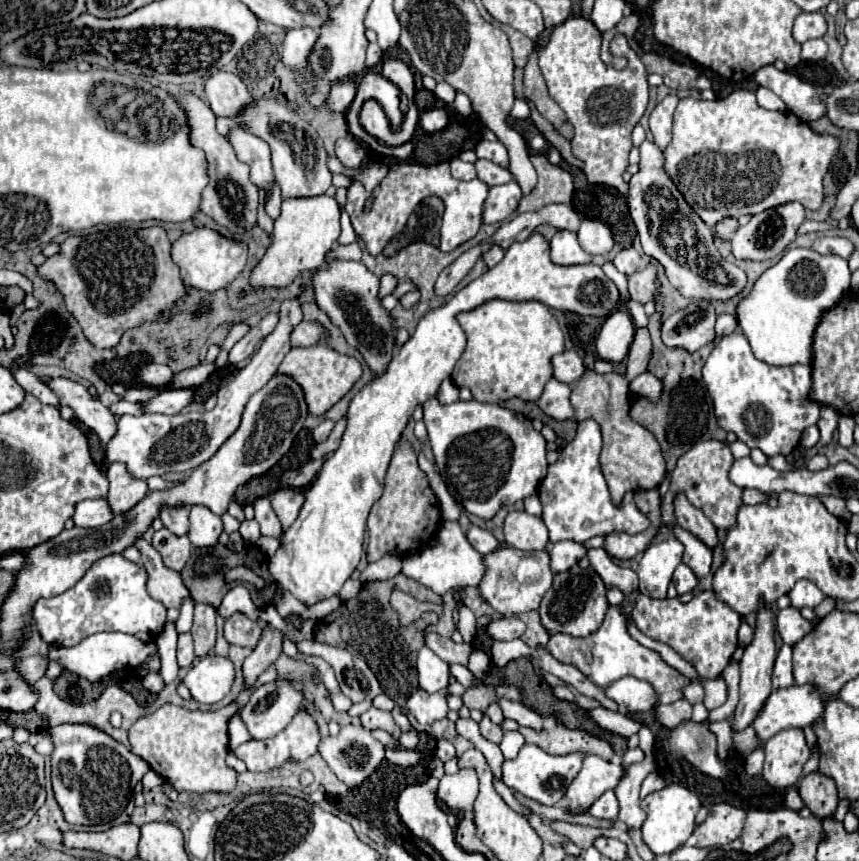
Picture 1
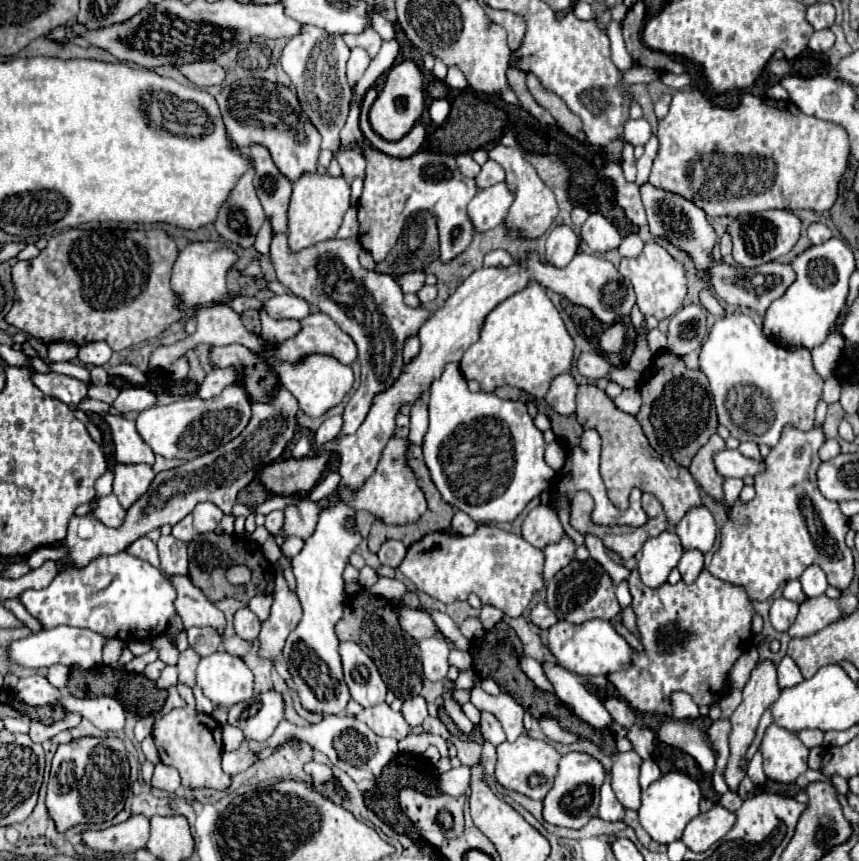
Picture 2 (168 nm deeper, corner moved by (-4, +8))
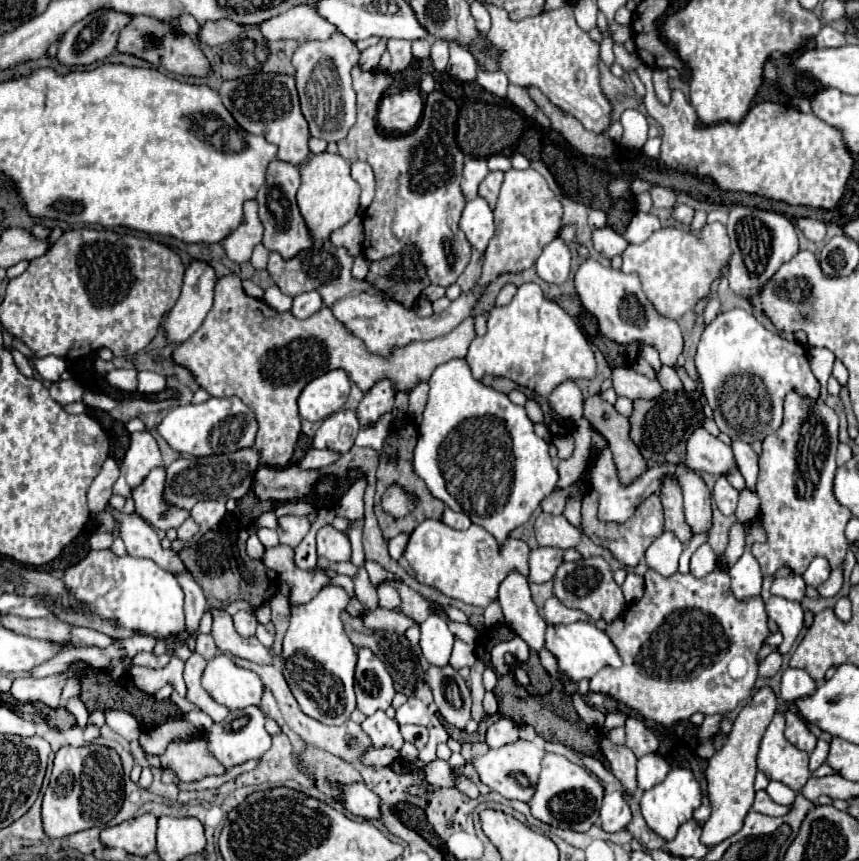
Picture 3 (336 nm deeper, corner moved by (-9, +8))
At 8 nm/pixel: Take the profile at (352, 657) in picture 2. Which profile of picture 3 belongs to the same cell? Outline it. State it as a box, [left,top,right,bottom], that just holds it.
[354,648,396,716]

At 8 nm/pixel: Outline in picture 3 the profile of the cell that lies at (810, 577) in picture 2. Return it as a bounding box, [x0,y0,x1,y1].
[802,558,830,588]

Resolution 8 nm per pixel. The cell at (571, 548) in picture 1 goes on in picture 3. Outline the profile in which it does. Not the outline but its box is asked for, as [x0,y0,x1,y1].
[530,548,564,584]

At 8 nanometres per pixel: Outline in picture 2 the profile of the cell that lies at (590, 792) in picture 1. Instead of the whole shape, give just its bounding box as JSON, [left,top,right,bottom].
[543,752,605,830]

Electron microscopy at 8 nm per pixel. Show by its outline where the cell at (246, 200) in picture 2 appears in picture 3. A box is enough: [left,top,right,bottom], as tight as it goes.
[222,200,262,262]

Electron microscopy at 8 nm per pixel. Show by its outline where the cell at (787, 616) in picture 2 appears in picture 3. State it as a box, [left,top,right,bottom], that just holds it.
[766,596,804,654]

